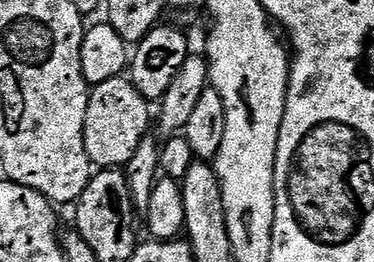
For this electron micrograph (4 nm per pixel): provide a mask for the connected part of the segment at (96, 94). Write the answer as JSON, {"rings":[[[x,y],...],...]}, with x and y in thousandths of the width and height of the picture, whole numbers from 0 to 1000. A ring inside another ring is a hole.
{"rings":[[[324,294],[254,321],[235,351],[225,550],[235,611],[257,645],[332,645],[369,573],[385,515],[398,511],[398,382],[369,355],[350,298]]]}

